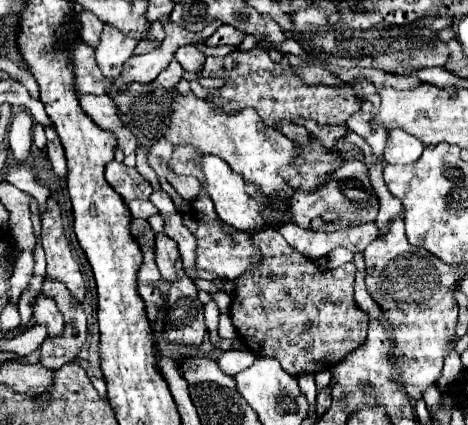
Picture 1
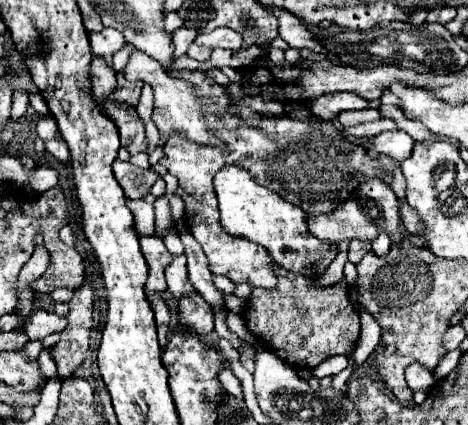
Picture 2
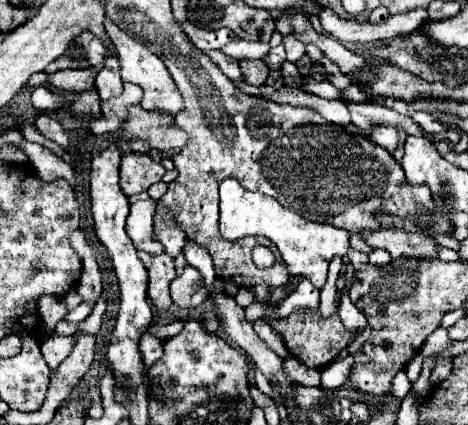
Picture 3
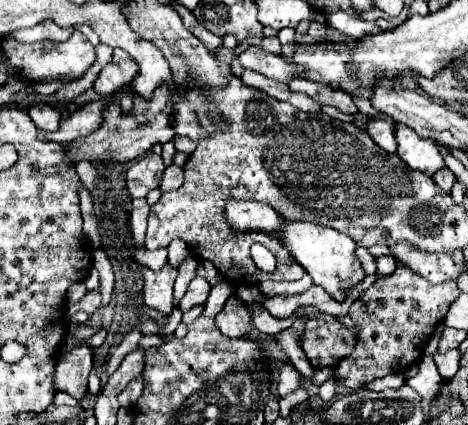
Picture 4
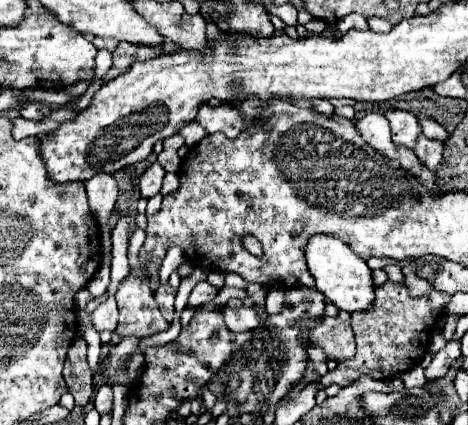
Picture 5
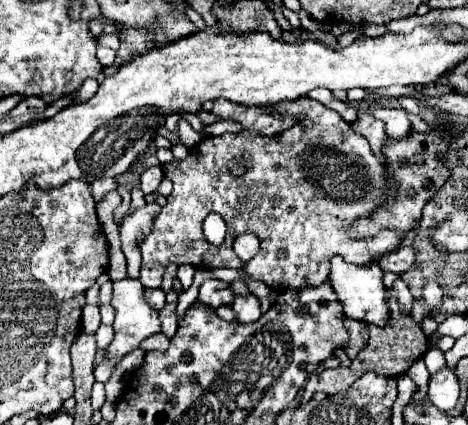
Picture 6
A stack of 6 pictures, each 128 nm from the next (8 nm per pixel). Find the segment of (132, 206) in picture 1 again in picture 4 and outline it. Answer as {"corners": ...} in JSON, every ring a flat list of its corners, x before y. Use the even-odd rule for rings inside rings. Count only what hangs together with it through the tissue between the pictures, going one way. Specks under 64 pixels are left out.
{"corners":[[142,206,142,208,134,208,130,212,130,230,132,230,132,236,134,236,134,244,136,248,144,248,144,234,146,234,148,223,148,212,150,212,150,206]]}

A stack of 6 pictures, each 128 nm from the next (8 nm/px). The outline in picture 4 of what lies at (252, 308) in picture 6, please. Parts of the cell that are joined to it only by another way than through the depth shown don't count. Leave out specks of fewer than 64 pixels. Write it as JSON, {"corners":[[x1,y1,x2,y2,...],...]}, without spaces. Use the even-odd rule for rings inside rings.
{"corners":[[207,260,199,262,197,274,206,278,211,286,223,280,223,278,220,278,215,266],[235,294,226,302,222,312,216,316,216,328,228,338,240,338,252,330,248,306,242,304]]}

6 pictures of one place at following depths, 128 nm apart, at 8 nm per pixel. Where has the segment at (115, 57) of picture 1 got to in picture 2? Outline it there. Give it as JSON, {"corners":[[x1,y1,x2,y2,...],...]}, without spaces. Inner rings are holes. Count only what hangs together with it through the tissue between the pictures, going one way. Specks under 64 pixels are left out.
{"corners":[[104,28,102,32,90,34,90,48,96,56,102,56,108,66,112,66,112,56,126,46,124,36,116,28]]}

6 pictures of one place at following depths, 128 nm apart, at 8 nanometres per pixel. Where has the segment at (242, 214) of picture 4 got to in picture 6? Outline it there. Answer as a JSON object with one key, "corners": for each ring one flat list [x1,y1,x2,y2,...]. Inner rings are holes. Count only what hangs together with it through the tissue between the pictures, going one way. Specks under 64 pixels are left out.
{"corners":[[332,256,328,280,340,304,344,306,344,314,348,318,362,320,362,322,376,324,376,326,382,326,382,324,386,326,390,310,386,304,386,286,382,284,382,270,376,262,370,266,356,266,356,264,348,264,342,256]]}

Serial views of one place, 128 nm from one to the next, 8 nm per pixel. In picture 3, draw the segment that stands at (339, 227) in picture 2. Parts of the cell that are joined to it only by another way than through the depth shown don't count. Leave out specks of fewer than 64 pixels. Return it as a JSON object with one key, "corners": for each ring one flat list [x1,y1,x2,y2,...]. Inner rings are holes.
{"corners":[[380,214,380,228,372,232,360,232,362,240,372,248,384,248,392,258,436,258,436,242,420,232,404,232,404,224,396,216]]}

